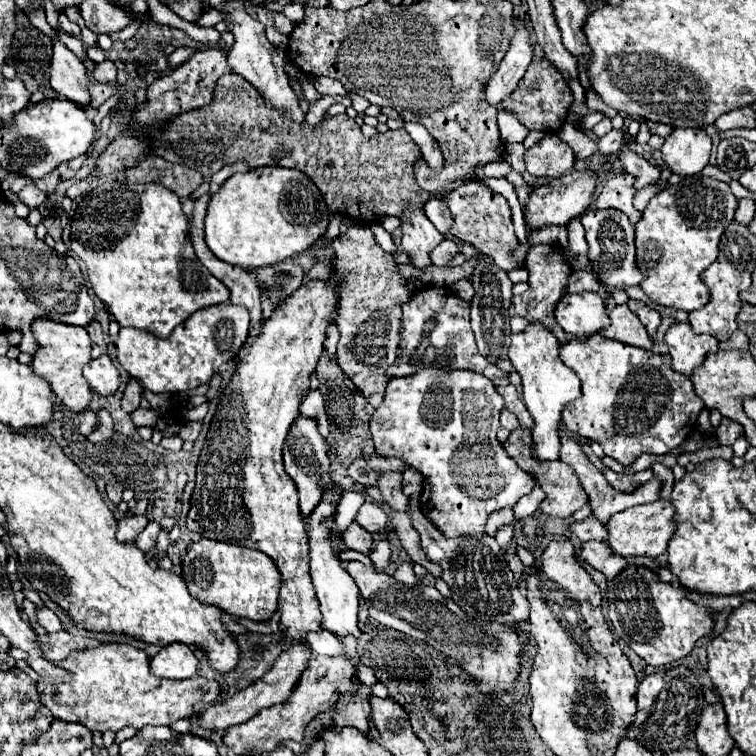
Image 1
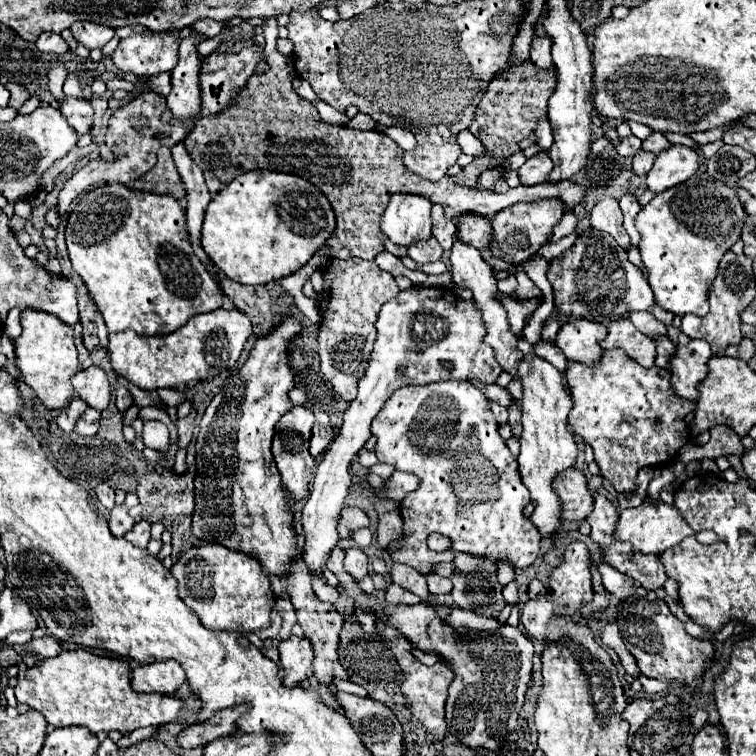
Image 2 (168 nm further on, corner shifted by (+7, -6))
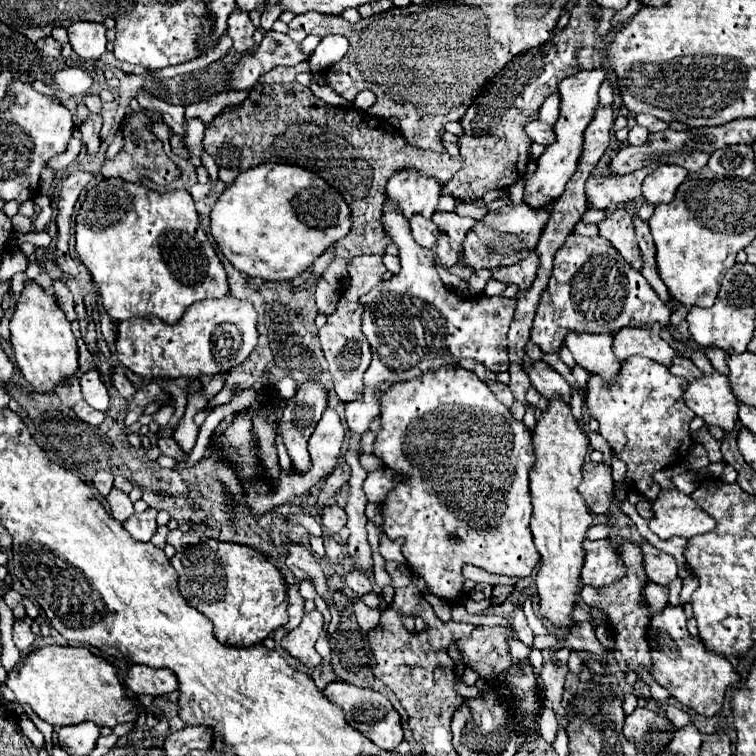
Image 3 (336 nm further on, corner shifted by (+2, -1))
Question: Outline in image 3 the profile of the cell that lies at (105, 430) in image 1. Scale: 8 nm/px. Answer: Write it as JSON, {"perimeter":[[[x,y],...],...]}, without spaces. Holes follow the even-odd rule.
{"perimeter":[[[79,402],[79,404],[75,404],[73,410],[75,410],[75,414],[77,414],[83,422],[93,424],[93,426],[99,426],[99,424],[105,420],[105,412],[99,412],[99,410],[91,408],[87,402]]]}

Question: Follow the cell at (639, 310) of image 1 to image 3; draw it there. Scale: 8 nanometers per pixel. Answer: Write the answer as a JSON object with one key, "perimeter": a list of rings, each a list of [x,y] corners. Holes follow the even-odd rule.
{"perimeter":[[[675,356],[669,370],[671,370],[675,376],[683,376],[683,378],[687,378],[687,380],[695,380],[695,376],[701,374],[701,370],[699,370],[695,364],[691,364],[689,358],[683,358],[683,356]]]}

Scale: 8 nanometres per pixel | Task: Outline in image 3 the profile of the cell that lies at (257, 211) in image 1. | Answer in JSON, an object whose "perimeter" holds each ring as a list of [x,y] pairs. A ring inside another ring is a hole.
{"perimeter":[[[259,164],[241,172],[217,198],[211,212],[211,236],[231,266],[249,278],[271,282],[291,280],[305,272],[325,248],[347,236],[349,228],[349,208],[343,196],[313,172],[291,164]]]}

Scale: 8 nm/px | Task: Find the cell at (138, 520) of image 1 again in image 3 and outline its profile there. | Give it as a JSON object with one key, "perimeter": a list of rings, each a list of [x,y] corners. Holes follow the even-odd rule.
{"perimeter":[[[117,488],[111,490],[111,494],[107,496],[107,502],[109,502],[109,512],[117,522],[125,522],[135,512],[129,496]]]}

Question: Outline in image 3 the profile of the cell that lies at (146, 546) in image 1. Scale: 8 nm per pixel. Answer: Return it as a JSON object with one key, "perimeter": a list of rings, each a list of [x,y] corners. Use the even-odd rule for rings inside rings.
{"perimeter":[[[147,508],[147,510],[141,512],[141,514],[133,514],[133,516],[123,524],[123,528],[125,528],[135,540],[149,542],[151,536],[155,534],[155,530],[157,530],[155,516],[157,516],[157,510]]]}

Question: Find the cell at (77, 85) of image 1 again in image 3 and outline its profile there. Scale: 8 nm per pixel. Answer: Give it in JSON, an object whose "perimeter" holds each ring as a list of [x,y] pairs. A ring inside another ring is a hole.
{"perimeter":[[[89,114],[89,118],[79,124],[79,132],[81,132],[83,144],[85,144],[89,154],[95,154],[99,150],[99,144],[101,144],[101,138],[99,138],[101,122],[103,120],[101,120],[99,114]]]}

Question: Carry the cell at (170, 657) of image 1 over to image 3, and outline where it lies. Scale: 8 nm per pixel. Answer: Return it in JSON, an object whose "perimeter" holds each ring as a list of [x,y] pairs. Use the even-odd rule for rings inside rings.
{"perimeter":[[[135,664],[127,672],[125,686],[135,696],[141,696],[141,694],[147,694],[147,696],[163,696],[167,692],[177,690],[179,680],[177,680],[177,676],[169,668],[155,670],[155,668],[143,666],[143,664]]]}

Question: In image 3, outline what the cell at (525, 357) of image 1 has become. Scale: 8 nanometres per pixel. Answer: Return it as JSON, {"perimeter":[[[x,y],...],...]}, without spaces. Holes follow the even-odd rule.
{"perimeter":[[[549,400],[549,408],[543,410],[535,428],[533,428],[533,448],[535,448],[535,464],[529,470],[531,480],[531,498],[533,498],[533,516],[531,516],[531,532],[535,538],[535,546],[541,554],[541,568],[537,574],[537,592],[541,598],[541,616],[547,618],[553,626],[573,626],[571,610],[575,606],[575,592],[579,586],[579,572],[583,566],[583,540],[585,532],[593,522],[593,514],[587,510],[585,500],[579,496],[577,486],[581,484],[581,466],[587,456],[589,440],[581,430],[577,418],[571,412],[571,406],[565,400]]]}

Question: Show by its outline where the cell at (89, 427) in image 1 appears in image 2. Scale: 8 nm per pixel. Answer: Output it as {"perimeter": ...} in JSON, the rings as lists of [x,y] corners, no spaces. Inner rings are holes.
{"perimeter":[[[74,397],[74,399],[60,411],[60,415],[56,417],[58,427],[60,427],[62,431],[74,431],[74,425],[76,425],[78,417],[84,413],[86,407],[88,407],[88,405],[86,405],[80,397]]]}

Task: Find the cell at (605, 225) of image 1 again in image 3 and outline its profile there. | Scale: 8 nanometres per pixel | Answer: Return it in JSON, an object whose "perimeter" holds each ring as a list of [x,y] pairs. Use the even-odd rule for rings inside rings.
{"perimeter":[[[571,234],[557,250],[553,276],[549,288],[543,292],[533,328],[531,340],[543,352],[557,352],[569,332],[591,334],[615,334],[623,326],[667,326],[671,310],[659,300],[657,292],[631,268],[623,256],[603,236],[575,236]]]}

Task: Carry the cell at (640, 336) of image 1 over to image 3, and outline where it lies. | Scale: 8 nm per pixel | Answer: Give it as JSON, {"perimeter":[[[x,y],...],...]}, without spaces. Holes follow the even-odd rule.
{"perimeter":[[[625,326],[613,336],[613,352],[621,362],[627,356],[639,354],[665,366],[671,366],[671,360],[677,354],[655,330],[635,326]]]}

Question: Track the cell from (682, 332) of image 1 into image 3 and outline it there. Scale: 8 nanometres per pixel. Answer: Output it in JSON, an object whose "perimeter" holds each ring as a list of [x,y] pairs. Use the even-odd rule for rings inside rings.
{"perimeter":[[[715,370],[709,376],[689,382],[683,392],[683,400],[697,416],[705,420],[707,426],[719,426],[725,432],[735,426],[737,400],[731,396],[725,374]]]}

